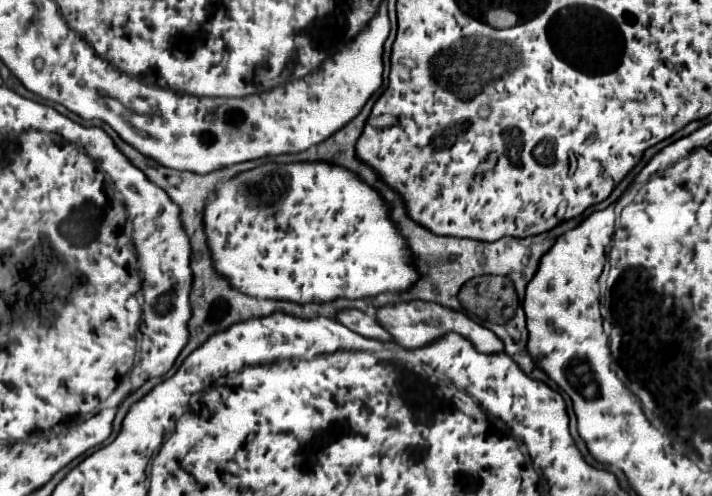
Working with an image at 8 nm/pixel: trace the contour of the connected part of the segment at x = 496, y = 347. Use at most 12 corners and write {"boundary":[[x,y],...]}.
{"boundary":[[430,302],[376,312],[404,348],[428,346],[448,332],[482,354],[500,354],[502,340],[466,314]]}

